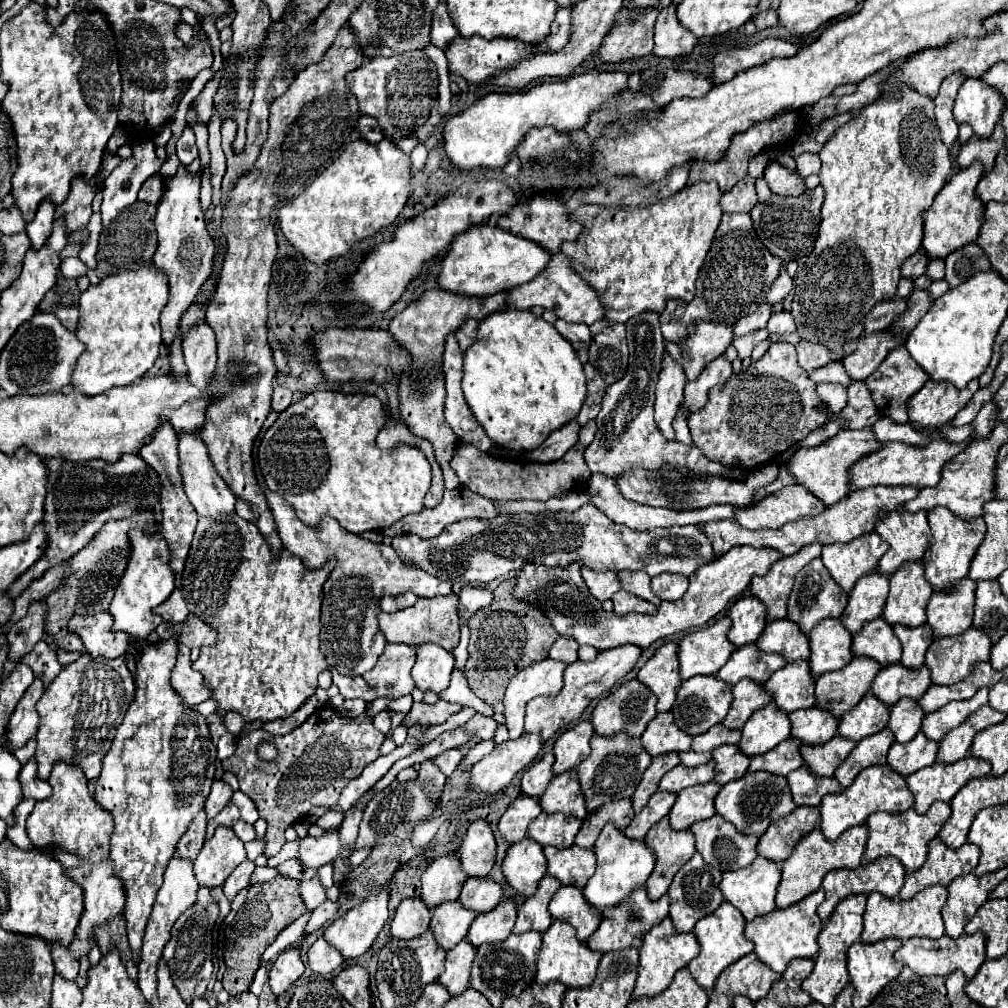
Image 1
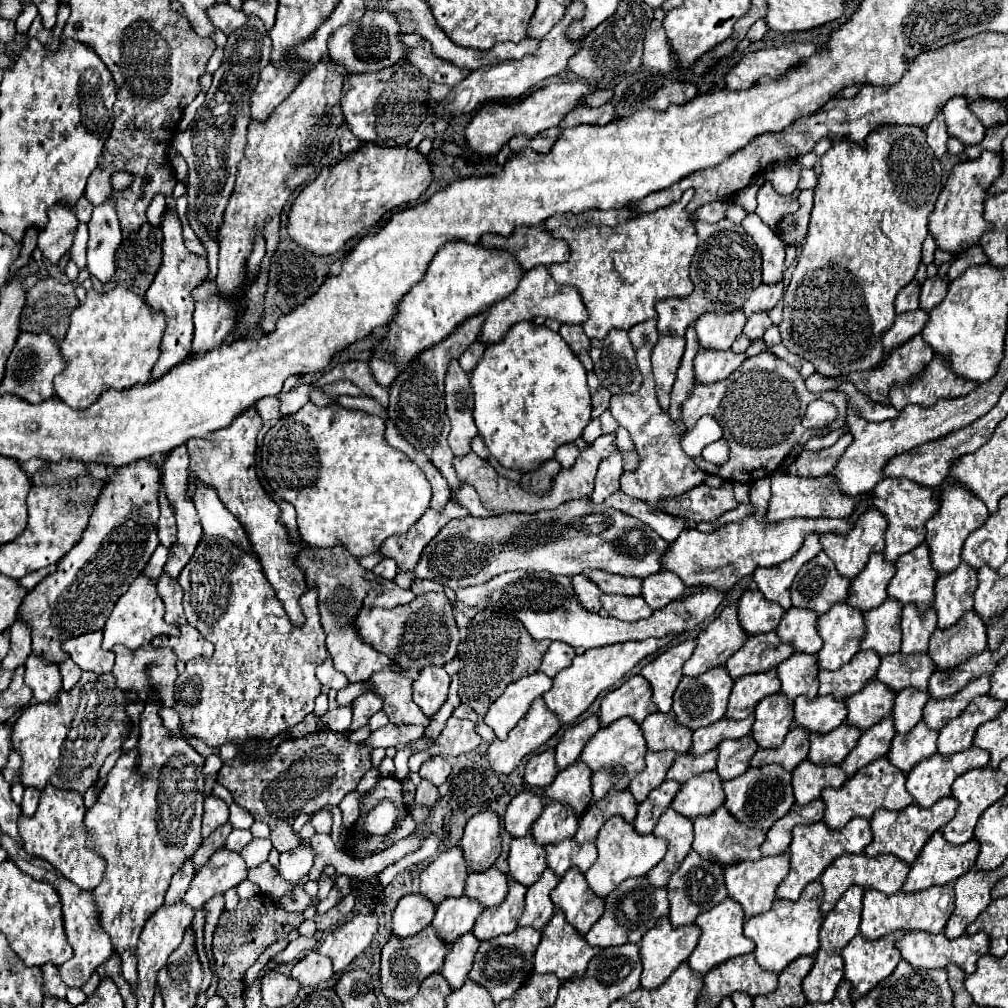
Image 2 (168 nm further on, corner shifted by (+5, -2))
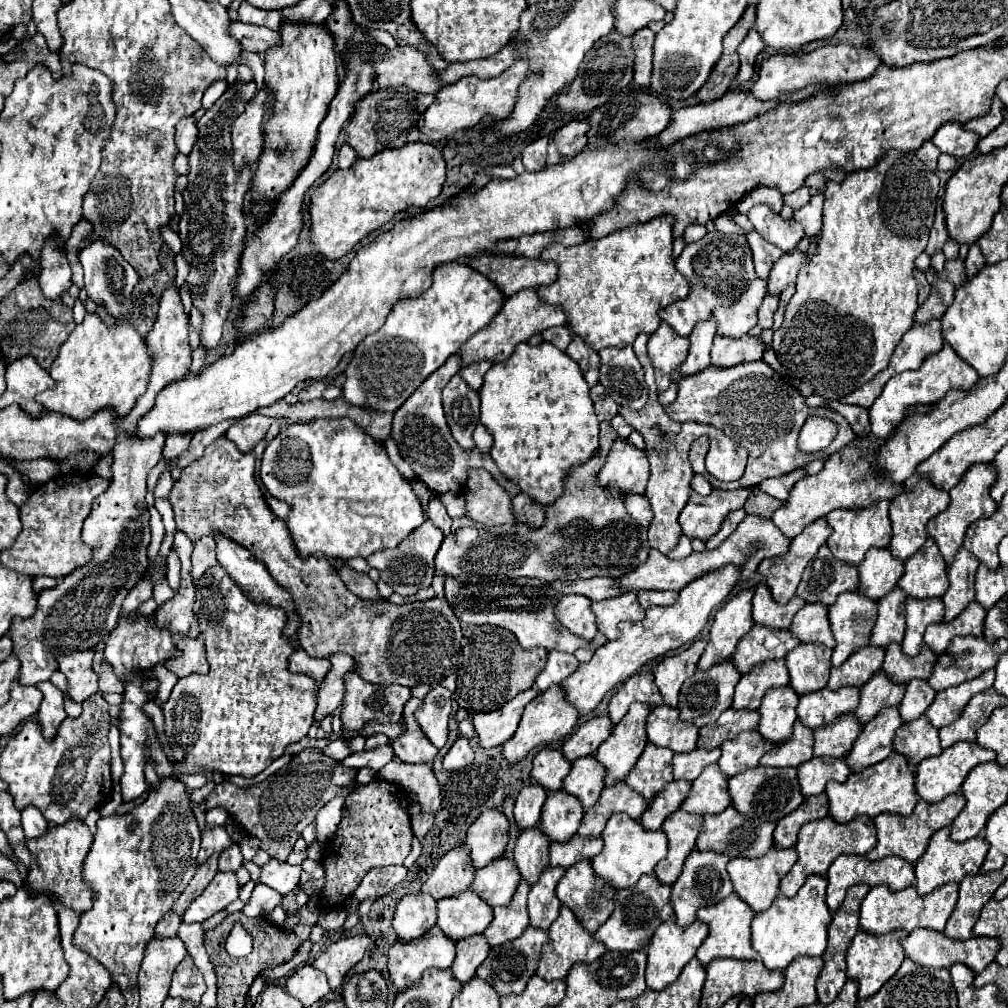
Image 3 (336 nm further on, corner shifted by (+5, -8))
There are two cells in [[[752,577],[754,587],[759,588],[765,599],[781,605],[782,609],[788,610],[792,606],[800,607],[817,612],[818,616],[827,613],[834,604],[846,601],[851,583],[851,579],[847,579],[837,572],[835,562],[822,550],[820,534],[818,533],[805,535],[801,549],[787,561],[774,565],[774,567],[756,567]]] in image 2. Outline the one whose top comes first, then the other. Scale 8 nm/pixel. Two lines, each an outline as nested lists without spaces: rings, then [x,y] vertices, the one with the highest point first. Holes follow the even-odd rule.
[[[820,534],[805,535],[801,549],[787,561],[774,567],[756,567],[753,572],[754,587],[759,588],[765,599],[781,605],[782,609],[790,609],[792,601],[790,589],[801,567],[813,559],[822,550]]]
[[[821,550],[798,571],[790,589],[792,606],[810,609],[821,616],[827,613],[834,604],[847,600],[850,583],[851,579],[841,576],[835,568],[835,562]]]

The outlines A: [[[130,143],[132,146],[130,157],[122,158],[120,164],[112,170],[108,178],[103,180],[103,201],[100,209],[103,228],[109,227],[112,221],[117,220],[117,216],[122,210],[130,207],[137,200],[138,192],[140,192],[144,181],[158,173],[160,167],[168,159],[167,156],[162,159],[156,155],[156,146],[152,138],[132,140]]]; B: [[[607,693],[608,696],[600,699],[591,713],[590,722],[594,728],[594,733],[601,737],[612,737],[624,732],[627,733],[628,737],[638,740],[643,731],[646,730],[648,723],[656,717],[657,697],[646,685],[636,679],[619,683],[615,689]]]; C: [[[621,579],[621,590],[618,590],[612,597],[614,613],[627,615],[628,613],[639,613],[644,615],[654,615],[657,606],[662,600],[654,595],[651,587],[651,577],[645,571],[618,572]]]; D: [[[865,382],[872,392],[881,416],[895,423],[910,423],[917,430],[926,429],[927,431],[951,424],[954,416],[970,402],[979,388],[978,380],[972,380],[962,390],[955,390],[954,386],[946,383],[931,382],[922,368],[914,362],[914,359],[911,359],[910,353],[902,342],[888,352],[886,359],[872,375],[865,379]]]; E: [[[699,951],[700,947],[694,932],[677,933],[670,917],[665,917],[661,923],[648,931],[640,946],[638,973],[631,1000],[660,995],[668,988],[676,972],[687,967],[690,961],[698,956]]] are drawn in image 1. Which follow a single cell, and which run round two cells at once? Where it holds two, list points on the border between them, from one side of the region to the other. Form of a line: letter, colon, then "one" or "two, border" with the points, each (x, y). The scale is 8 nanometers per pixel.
A: one
B: one
C: two, border (621, 589), (623, 588), (649, 600), (656, 606)
D: two, border (929, 380), (906, 402), (909, 422)
E: one

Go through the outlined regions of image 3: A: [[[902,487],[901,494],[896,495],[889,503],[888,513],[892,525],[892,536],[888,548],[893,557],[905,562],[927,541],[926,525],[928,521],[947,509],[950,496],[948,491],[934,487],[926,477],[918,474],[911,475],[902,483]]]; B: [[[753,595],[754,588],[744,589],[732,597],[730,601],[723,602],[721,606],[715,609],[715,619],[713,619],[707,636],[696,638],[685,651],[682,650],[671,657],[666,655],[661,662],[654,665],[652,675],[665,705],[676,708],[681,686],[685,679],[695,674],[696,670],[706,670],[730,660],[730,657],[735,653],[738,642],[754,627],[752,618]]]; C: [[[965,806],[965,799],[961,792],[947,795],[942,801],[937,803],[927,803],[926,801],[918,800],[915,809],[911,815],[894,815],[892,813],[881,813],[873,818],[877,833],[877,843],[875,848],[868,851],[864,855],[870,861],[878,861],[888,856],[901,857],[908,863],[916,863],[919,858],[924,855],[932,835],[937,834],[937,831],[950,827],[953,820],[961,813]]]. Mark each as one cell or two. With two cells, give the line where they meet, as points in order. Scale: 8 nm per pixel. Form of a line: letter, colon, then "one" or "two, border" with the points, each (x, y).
A: one
B: two, border (707, 635), (708, 640), (696, 662), (696, 669)
C: one

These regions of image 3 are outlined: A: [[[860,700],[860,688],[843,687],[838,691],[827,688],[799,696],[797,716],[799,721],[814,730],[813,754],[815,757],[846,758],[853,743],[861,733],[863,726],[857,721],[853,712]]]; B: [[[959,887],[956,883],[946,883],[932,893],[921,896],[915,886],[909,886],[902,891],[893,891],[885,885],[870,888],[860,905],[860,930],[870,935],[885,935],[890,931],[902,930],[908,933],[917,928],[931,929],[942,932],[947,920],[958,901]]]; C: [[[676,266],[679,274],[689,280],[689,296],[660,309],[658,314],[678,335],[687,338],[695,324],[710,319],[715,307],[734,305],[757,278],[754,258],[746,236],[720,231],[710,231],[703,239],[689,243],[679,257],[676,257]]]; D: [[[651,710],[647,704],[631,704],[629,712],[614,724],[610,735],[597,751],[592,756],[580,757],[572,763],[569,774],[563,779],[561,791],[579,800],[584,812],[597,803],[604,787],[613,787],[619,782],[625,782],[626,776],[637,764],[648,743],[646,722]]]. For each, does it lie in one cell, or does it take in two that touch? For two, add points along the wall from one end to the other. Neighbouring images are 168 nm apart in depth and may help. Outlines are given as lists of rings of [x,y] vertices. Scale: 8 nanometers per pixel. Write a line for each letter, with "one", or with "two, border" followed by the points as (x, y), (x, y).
A: two, border (852, 712), (839, 716), (829, 724), (817, 726), (813, 729)
B: one
C: one
D: two, border (592, 755), (604, 768), (604, 786)

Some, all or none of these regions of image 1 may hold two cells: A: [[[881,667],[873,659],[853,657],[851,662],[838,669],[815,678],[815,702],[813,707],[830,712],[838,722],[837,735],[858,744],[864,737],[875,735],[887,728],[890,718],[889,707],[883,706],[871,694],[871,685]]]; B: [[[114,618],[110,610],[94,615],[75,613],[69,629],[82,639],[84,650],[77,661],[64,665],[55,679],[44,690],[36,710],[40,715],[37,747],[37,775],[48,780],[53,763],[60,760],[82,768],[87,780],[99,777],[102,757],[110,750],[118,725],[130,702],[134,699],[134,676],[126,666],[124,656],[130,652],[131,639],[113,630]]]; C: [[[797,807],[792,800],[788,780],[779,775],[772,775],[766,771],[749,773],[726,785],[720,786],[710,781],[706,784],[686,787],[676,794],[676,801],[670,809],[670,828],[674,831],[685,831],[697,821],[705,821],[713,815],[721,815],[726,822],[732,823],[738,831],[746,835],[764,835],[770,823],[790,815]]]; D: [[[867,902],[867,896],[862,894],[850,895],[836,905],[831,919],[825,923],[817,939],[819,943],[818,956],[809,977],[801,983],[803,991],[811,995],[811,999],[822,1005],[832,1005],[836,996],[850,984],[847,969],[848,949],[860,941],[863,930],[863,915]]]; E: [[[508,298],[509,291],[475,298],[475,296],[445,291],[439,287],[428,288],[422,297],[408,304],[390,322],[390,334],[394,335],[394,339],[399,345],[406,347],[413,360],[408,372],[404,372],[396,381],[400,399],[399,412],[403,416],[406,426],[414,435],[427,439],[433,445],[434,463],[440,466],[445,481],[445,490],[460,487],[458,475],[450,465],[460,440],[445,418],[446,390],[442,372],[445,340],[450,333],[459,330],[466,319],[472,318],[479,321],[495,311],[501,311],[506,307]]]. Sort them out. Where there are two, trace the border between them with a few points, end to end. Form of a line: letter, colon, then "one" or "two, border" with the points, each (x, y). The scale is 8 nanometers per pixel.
A: two, border (869, 690), (855, 706), (839, 720)
B: two, border (85, 652), (98, 657), (115, 658), (120, 655), (123, 657)
C: two, border (721, 786), (713, 800), (713, 807), (716, 813)
D: one
E: one

